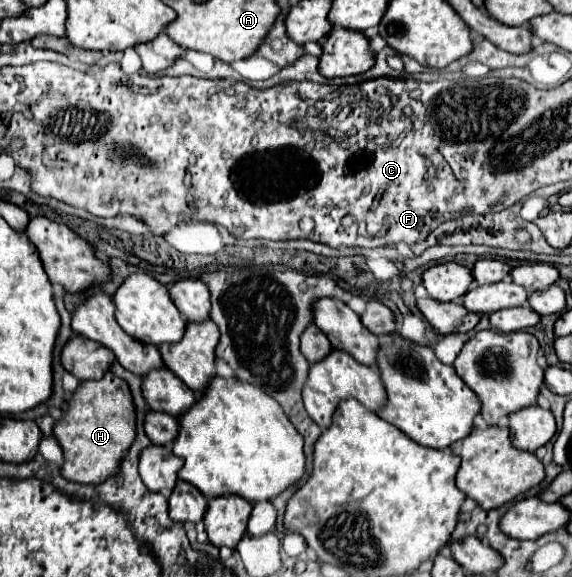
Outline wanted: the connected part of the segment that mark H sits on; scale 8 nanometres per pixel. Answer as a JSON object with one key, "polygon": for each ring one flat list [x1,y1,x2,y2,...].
{"polygon":[[105,371,105,375,97,381,79,381,79,387,71,393,67,413,53,425,53,435,63,451,65,461,61,465,61,475,65,479,97,485,103,483,107,477,115,475,119,471,123,455,127,453,127,449,135,439,135,407,127,383,115,377,111,371]]}

